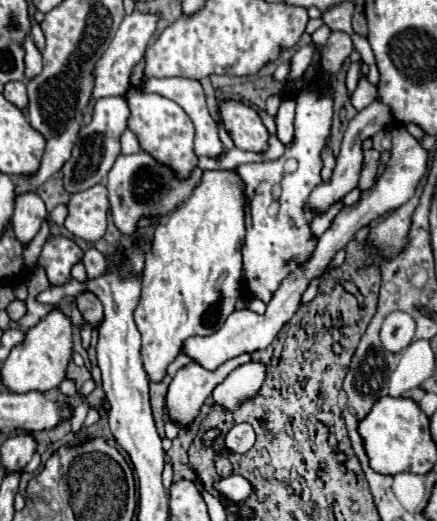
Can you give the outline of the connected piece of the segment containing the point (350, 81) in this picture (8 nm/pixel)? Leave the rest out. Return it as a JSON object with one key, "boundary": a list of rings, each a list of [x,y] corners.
{"boundary":[[[352,63],[350,69],[348,69],[348,77],[346,77],[346,87],[348,87],[348,93],[352,93],[358,85],[358,79],[360,79],[360,67],[358,63]]]}

